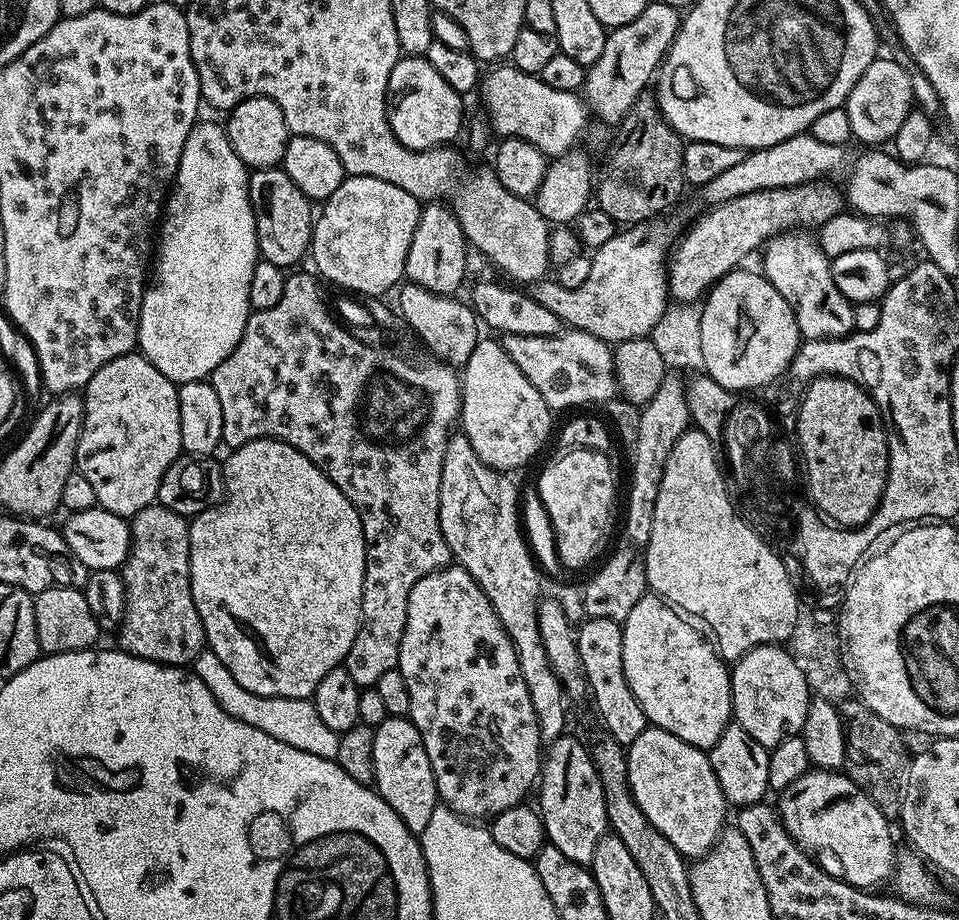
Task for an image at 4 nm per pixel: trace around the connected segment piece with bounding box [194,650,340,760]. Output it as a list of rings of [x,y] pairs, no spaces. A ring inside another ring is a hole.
[[[211,650],[199,652],[194,661],[194,671],[206,690],[214,694],[214,702],[230,714],[230,718],[238,718],[238,722],[246,722],[246,726],[254,726],[254,730],[262,730],[262,734],[270,734],[270,738],[278,738],[278,742],[286,742],[286,746],[294,746],[294,750],[306,750],[306,754],[318,754],[318,758],[335,760],[338,754],[340,733],[330,730],[326,722],[322,722],[315,703],[311,699],[299,700],[298,698],[282,698],[281,696],[263,696],[254,694],[238,682],[222,666],[222,658]]]

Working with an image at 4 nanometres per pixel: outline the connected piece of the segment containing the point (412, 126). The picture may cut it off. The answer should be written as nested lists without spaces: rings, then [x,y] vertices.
[[[401,55],[394,70],[386,74],[386,99],[392,133],[402,146],[415,152],[451,145],[460,132],[460,123],[464,120],[461,93],[456,92],[425,57]]]

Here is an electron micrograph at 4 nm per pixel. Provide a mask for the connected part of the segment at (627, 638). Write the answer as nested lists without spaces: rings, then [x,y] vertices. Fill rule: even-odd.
[[[645,594],[622,622],[622,666],[651,727],[666,730],[695,748],[710,750],[733,719],[732,678],[729,665],[704,641],[705,633],[687,622],[692,623],[671,604],[655,594]]]

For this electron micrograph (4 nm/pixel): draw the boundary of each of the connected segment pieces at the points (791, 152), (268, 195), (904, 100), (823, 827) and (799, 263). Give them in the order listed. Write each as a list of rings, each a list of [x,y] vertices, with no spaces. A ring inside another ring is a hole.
[[[811,134],[791,136],[774,146],[753,148],[745,155],[738,166],[718,174],[714,182],[706,186],[706,192],[713,205],[738,198],[742,194],[754,194],[762,190],[775,188],[797,188],[803,184],[815,184],[823,181],[823,176],[836,172],[844,164],[844,151],[841,146],[826,146],[826,142],[818,142]]]
[[[283,167],[258,168],[248,178],[248,201],[256,223],[256,243],[263,259],[279,268],[291,269],[309,255],[312,247],[314,204],[284,173]],[[313,208],[313,212],[312,212]]]
[[[877,58],[872,65],[858,78],[856,85],[850,90],[846,101],[850,130],[853,137],[861,140],[864,146],[884,146],[898,134],[902,122],[907,120],[909,112],[914,108],[914,91],[908,72],[896,60]]]
[[[809,770],[785,792],[779,793],[778,800],[778,811],[789,834],[801,848],[810,853],[822,870],[826,870],[826,874],[865,890],[875,889],[875,884],[893,879],[890,858],[898,851],[898,844],[892,841],[892,832],[888,829],[889,817],[884,816],[875,802],[843,771]]]
[[[787,230],[764,245],[763,275],[794,310],[798,330],[805,341],[838,339],[849,335],[855,326],[854,305],[842,294],[842,290],[838,290],[838,286],[834,286],[832,265],[820,247],[819,239],[804,232],[807,231]]]

